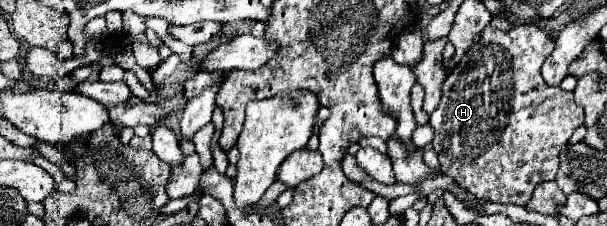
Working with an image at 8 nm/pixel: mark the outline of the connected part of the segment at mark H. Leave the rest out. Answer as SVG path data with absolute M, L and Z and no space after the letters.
M495 17L443 83L441 103L429 121L435 129L433 149L439 155L441 171L477 199L525 205L541 181L555 179L561 149L573 131L583 125L583 109L573 101L573 93L551 87L541 77L539 69L553 45L553 39L535 25L515 27Z

